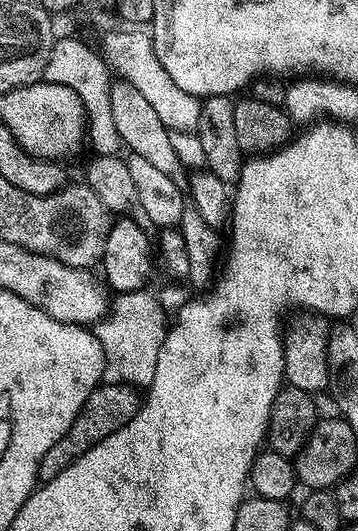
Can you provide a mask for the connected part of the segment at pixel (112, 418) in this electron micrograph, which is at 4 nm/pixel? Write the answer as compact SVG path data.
M101 384L94 392L90 392L86 404L82 404L82 412L78 412L74 424L70 424L66 436L62 436L62 440L58 440L58 444L54 444L54 448L50 448L46 456L42 456L42 464L38 464L39 481L45 483L54 480L54 476L66 472L66 468L70 468L70 464L74 464L78 456L90 452L94 444L106 440L106 436L118 432L118 428L126 425L140 407L141 399L138 394L136 398L136 394L137 391L133 387L123 384Z

